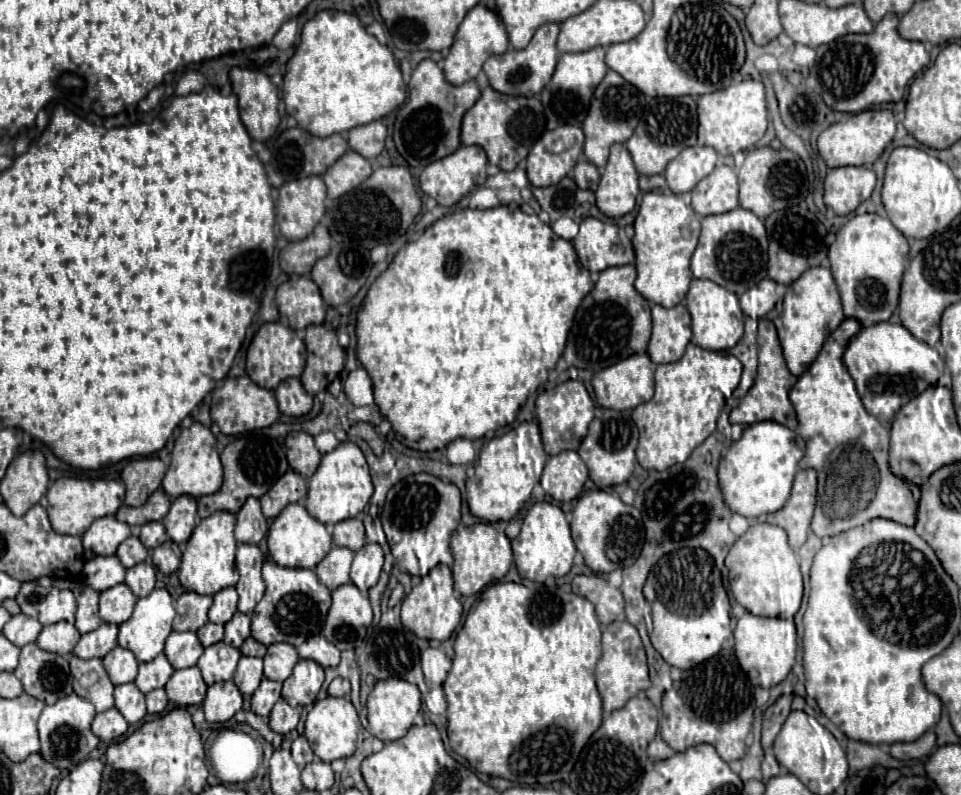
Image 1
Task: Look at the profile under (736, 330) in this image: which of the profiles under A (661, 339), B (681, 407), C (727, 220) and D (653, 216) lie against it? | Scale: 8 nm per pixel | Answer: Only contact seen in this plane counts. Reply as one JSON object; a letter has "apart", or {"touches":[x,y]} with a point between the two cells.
{"A":{"touches":[690,320]},"B":{"touches":[708,349]},"C":{"touches":[718,284]},"D":{"touches":[687,290]}}

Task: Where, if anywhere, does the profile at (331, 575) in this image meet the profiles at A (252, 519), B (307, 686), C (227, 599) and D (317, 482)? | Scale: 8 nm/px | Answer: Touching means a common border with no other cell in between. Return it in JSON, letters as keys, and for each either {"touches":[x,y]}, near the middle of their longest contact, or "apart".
{"A":"apart","B":"apart","C":"apart","D":"apart"}

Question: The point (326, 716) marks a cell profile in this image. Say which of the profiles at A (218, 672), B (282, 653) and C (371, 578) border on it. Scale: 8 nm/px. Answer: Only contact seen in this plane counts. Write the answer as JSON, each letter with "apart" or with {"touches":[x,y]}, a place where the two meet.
{"A":"apart","B":"apart","C":"apart"}

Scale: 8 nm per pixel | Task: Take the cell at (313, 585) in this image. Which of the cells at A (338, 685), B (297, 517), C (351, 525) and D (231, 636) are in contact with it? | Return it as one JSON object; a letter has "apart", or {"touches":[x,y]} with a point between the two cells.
{"A":"apart","B":{"touches":[289,567]},"C":"apart","D":{"touches":[250,626]}}

